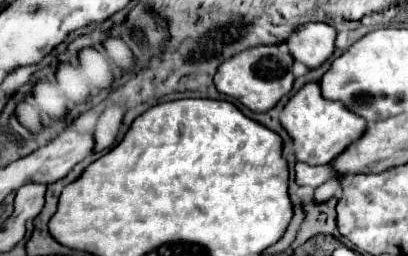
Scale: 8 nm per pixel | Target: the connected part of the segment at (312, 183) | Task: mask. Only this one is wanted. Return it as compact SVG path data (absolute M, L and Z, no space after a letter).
M298 162L296 164L296 182L300 186L318 188L326 180L330 180L334 174L336 172L332 170L332 164L324 164L324 166L308 166L304 162Z

